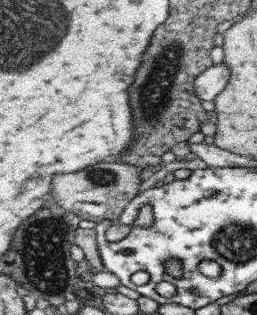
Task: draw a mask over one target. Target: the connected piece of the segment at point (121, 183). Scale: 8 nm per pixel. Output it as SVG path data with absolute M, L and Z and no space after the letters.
M104 160L77 172L56 174L54 184L52 184L52 196L56 204L67 212L73 213L81 220L98 224L120 216L137 195L136 191L141 181L151 172L140 173L134 165L118 163L116 160Z

